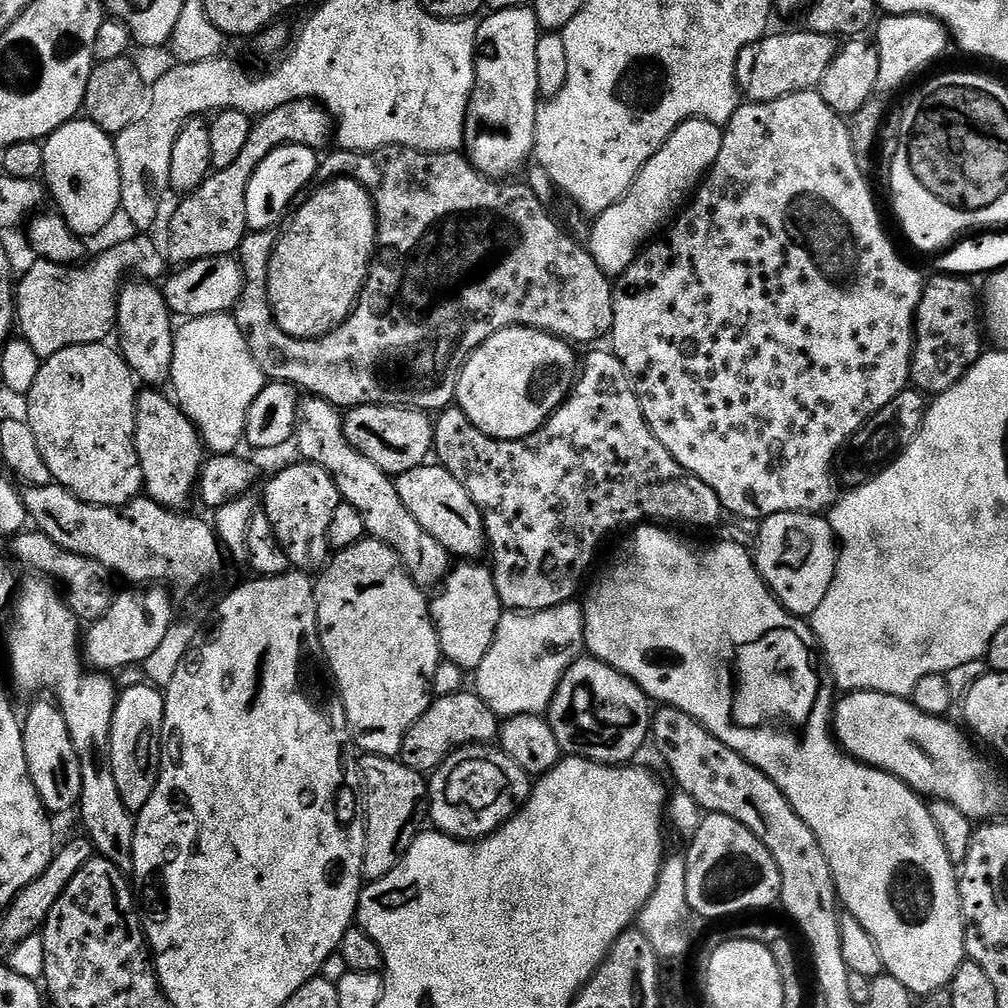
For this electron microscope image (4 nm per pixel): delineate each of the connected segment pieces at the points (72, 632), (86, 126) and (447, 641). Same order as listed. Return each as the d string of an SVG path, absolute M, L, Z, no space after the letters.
M28 579L32 580L19 585L10 609L12 621L8 624L8 668L12 671L11 687L32 697L47 694L60 707L82 766L78 813L88 831L85 832L87 839L91 840L93 849L103 859L114 862L114 866L131 874L134 870L136 822L118 794L110 754L112 719L118 699L117 685L111 675L86 667L82 655L81 621L68 609L59 591L47 579Z
M77 118L52 133L44 146L43 183L56 199L55 207L81 238L96 236L120 212L120 171L111 135L87 118Z
M460 562L444 577L443 584L431 597L432 621L438 634L440 655L454 663L465 673L475 673L482 666L482 658L490 650L496 637L498 622L506 609L500 603L498 590L494 586L491 567L484 568L480 562Z

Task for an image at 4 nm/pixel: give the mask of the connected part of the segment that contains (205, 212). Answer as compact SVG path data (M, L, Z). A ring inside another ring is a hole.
M295 100L270 110L253 123L250 138L246 138L246 147L234 166L217 168L198 186L198 190L187 193L172 216L172 225L168 228L166 256L176 266L192 264L202 258L230 256L241 251L244 237L250 229L246 222L246 186L254 178L254 170L274 150L287 144L297 144L307 148L324 150L334 136L334 121L324 109L323 104L314 100ZM324 148L324 149L323 149Z

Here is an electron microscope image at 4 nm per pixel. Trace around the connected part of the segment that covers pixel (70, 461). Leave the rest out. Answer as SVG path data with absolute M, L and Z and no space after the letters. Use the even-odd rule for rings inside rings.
M101 342L98 344L79 344L70 346L66 350L58 350L58 354L47 357L41 363L38 370L38 378L34 378L34 386L30 386L26 403L28 403L28 413L26 419L30 430L34 430L34 439L38 442L38 450L42 450L42 459L46 461L53 481L61 484L66 490L70 490L82 502L87 504L97 504L107 508L121 508L124 504L129 504L141 495L144 487L144 475L140 459L136 453L136 398L138 395L138 381L132 373L132 367L125 362L123 355L115 347L111 348L111 343Z

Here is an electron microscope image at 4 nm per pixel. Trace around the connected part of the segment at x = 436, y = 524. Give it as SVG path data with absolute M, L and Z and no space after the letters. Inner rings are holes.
M428 462L406 474L395 477L395 481L398 498L402 498L406 510L410 510L414 518L418 518L418 526L422 526L422 530L434 534L434 538L442 542L449 557L476 558L479 557L476 555L480 551L485 551L488 532L484 528L482 514L478 506L474 506L470 494L466 494L462 482L454 478L454 474L450 474L445 468L435 463Z

